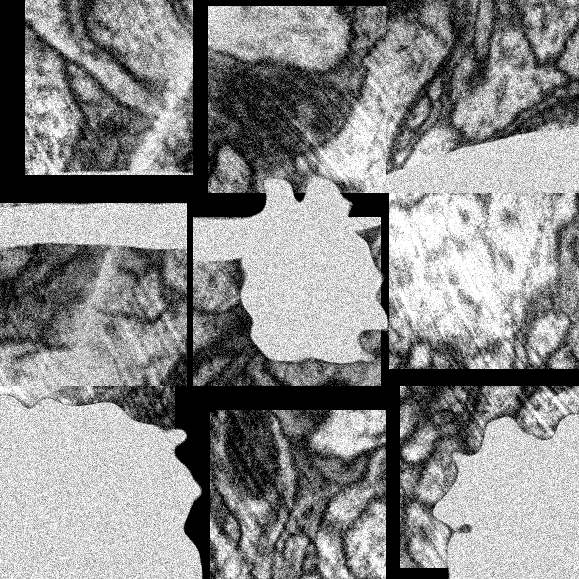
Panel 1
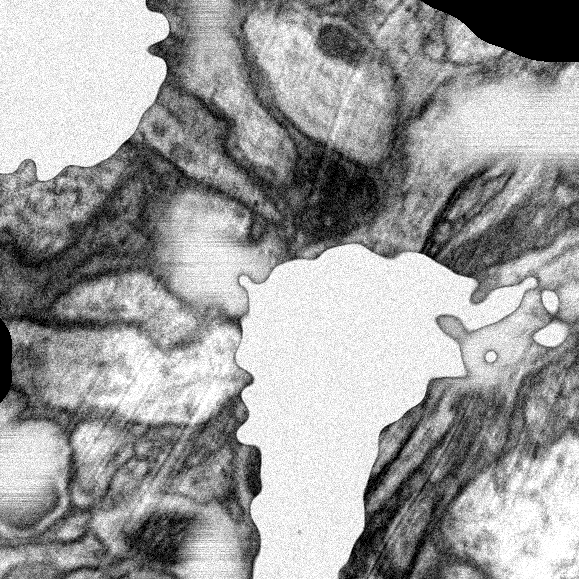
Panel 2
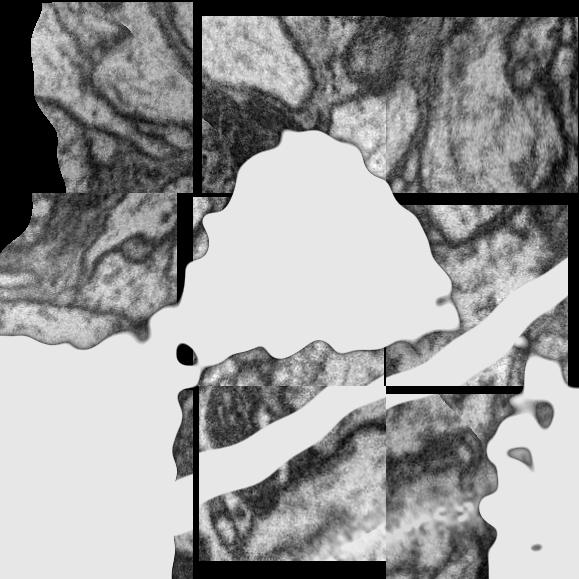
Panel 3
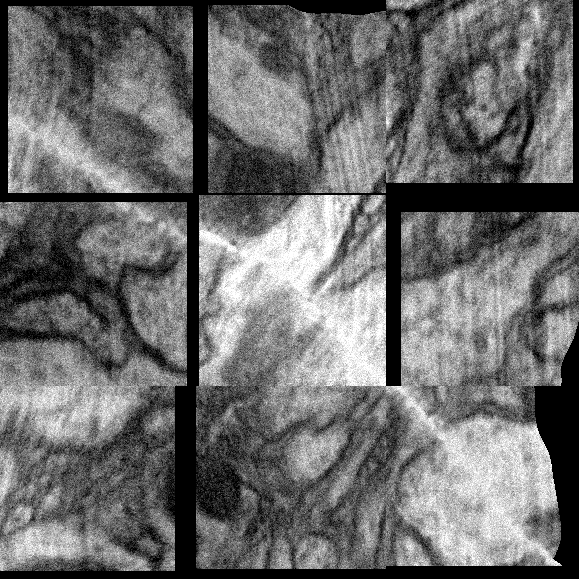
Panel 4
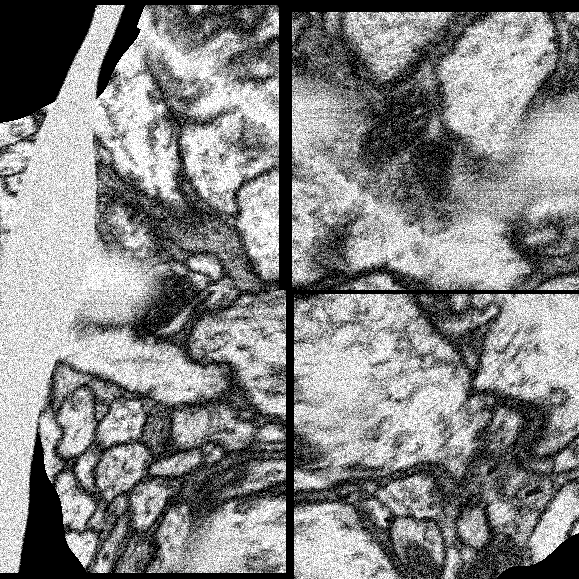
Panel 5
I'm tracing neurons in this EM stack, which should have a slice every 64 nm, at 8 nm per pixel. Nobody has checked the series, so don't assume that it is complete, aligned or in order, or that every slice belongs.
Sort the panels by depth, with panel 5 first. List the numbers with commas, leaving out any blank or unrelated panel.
5, 3, 1, 4, 2

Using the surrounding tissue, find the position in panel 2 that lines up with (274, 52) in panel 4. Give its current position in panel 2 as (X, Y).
(338, 34)

